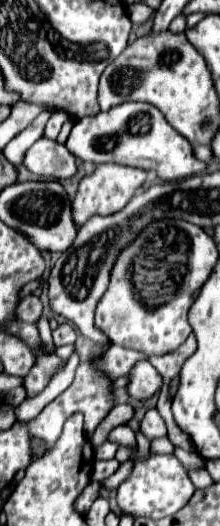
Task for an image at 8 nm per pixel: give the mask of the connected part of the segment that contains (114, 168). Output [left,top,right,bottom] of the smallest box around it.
[73,164,147,226]

